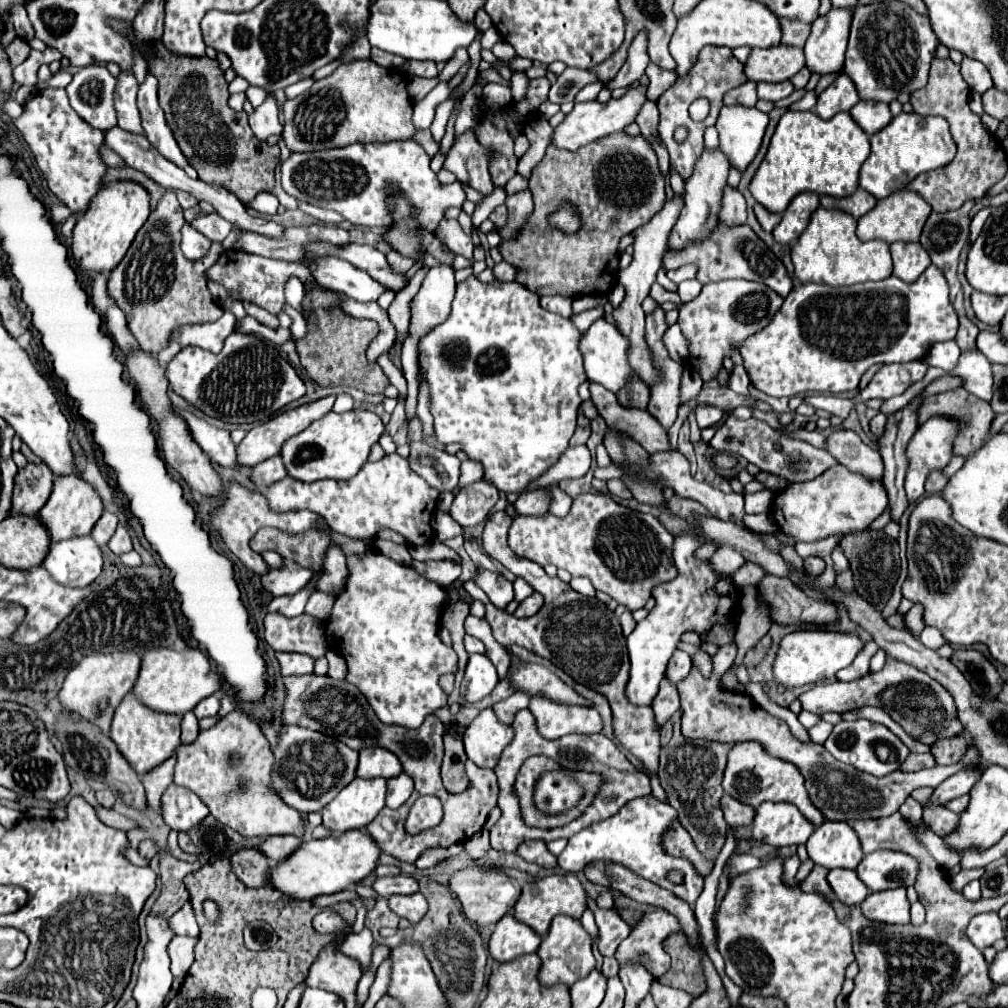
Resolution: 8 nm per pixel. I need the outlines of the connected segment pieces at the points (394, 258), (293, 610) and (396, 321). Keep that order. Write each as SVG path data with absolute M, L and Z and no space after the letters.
M395 251L387 253L387 261L389 261L391 271L397 275L407 275L407 271L413 267L413 259L403 259L403 257L395 255Z
M313 577L311 585L305 589L305 591L299 591L295 593L293 597L275 597L269 605L267 605L267 613L281 613L285 617L299 617L305 613L305 605L307 605L307 599L309 595L315 591L315 583L317 583L317 577Z
M419 265L419 269L415 271L413 279L407 283L407 287L405 287L403 291L399 291L399 293L395 295L393 303L391 303L389 309L387 309L389 319L391 319L391 323L395 325L395 331L397 331L397 337L395 337L395 345L393 345L393 347L403 345L403 341L405 341L405 337L407 337L407 333L409 333L409 303L411 303L411 299L417 295L417 291L419 291L419 287L421 287L421 281L425 279L425 273L427 273L427 269L423 269L423 267Z

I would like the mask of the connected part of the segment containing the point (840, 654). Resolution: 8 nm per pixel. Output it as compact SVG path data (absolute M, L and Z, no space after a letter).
M793 631L787 633L779 645L777 659L773 665L773 673L777 683L785 687L801 687L809 683L817 683L829 677L843 667L849 667L853 659L861 653L863 641L857 633L839 633L839 631Z

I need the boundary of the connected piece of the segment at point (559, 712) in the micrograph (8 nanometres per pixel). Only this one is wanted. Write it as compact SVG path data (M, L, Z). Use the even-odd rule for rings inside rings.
M533 699L529 711L537 719L539 733L545 739L559 739L571 733L601 733L603 721L595 709L589 707L559 707L557 703L547 703L547 699Z

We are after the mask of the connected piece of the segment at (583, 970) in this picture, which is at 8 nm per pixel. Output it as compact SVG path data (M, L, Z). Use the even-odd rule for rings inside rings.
M559 915L553 919L547 937L543 939L539 947L539 957L543 959L543 967L539 971L539 981L543 985L555 985L555 983L565 983L571 985L577 979L583 979L591 967L595 967L595 957L593 957L593 941L589 933L583 929L579 919L573 919L569 915Z

